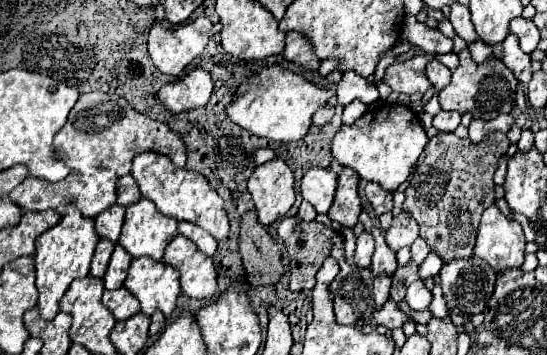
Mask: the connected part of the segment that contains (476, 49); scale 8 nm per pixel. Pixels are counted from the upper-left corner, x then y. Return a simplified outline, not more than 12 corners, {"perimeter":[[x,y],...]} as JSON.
{"perimeter":[[482,40],[470,44],[468,50],[476,62],[488,56],[498,56],[498,48]]}

